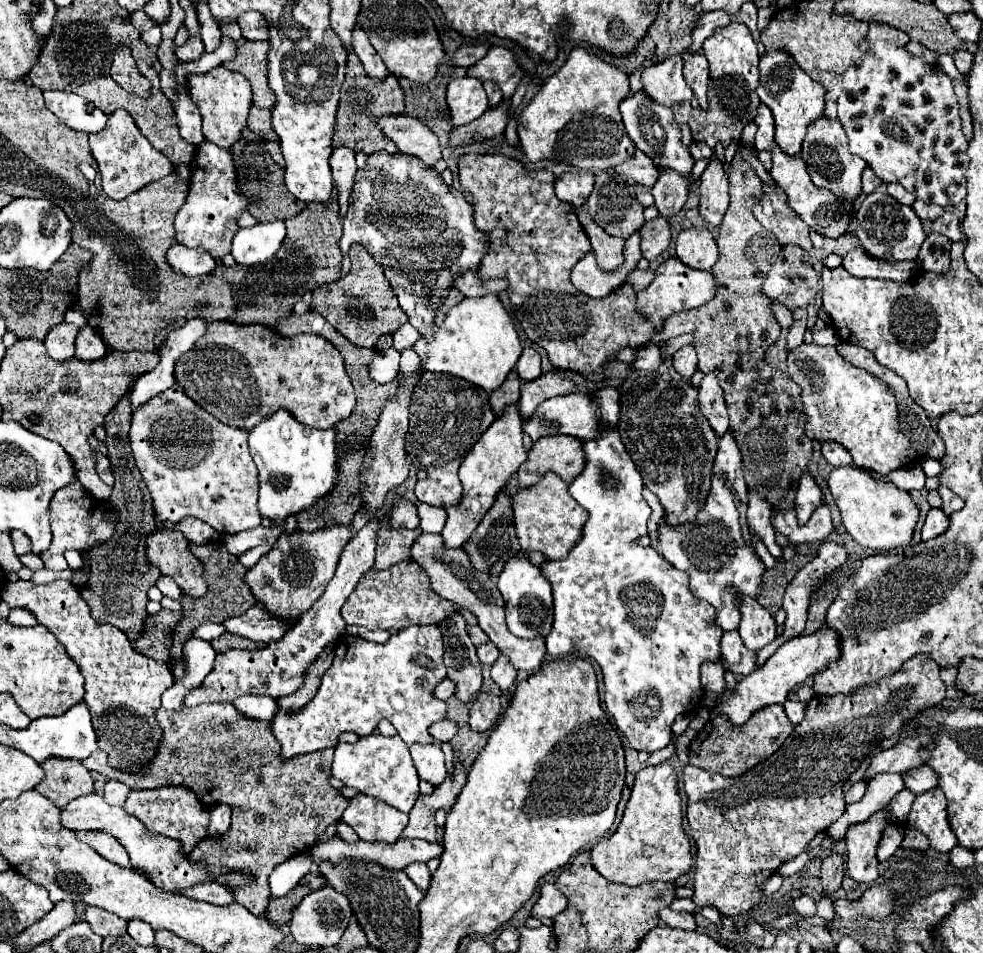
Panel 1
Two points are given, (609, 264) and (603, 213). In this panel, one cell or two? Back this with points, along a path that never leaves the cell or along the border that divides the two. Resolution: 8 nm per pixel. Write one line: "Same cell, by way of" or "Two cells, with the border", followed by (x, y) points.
Two cells, with the border (586, 204), (594, 221), (600, 227), (603, 227), (606, 233), (625, 240)

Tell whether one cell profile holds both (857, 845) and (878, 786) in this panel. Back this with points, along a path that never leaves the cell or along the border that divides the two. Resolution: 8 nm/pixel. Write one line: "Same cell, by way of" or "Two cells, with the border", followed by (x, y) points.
Two cells, with the border (845, 837), (846, 831), (852, 825), (866, 821), (876, 811), (886, 808)

